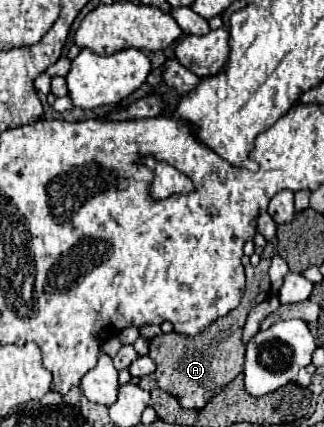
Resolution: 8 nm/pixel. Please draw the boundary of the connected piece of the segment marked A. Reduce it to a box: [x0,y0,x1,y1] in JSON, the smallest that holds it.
[139,259,271,411]

